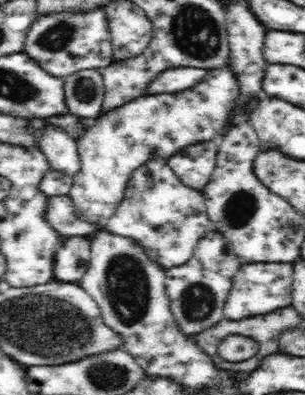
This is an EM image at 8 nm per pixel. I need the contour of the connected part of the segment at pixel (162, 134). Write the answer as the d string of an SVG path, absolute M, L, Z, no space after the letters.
M227 63L217 69L209 70L205 79L201 79L201 83L197 83L188 90L172 94L168 92L157 95L147 93L145 96L132 99L124 106L116 107L95 118L91 127L88 127L81 135L81 139L76 140L80 167L79 171L71 177L73 187L68 196L73 200L78 217L103 227L115 215L124 197L127 181L137 167L145 165L151 159L168 160L183 151L185 147L195 145L195 143L219 141L233 126L229 124L229 115L233 107L237 105L237 101L239 101L238 80L232 67Z

